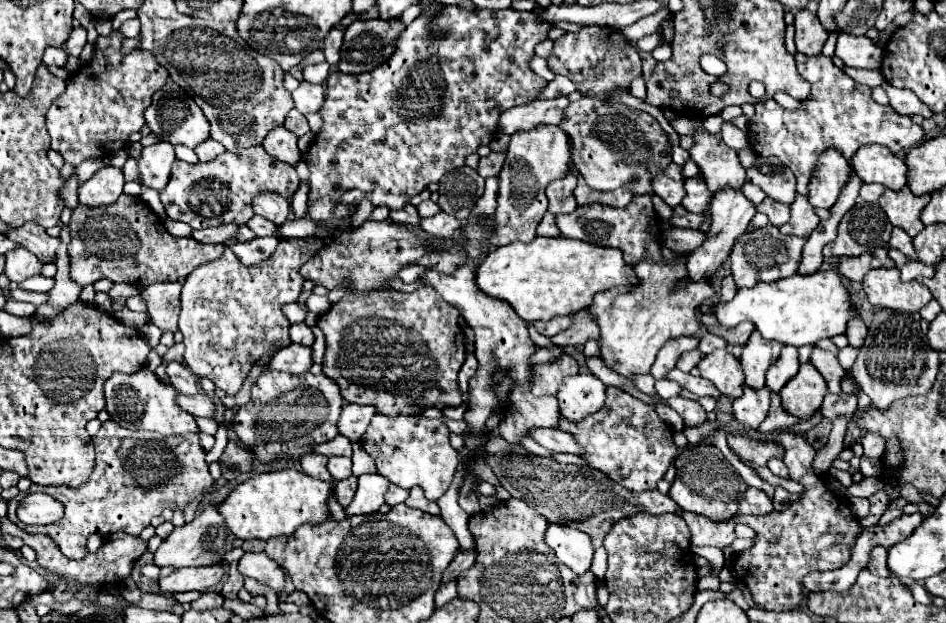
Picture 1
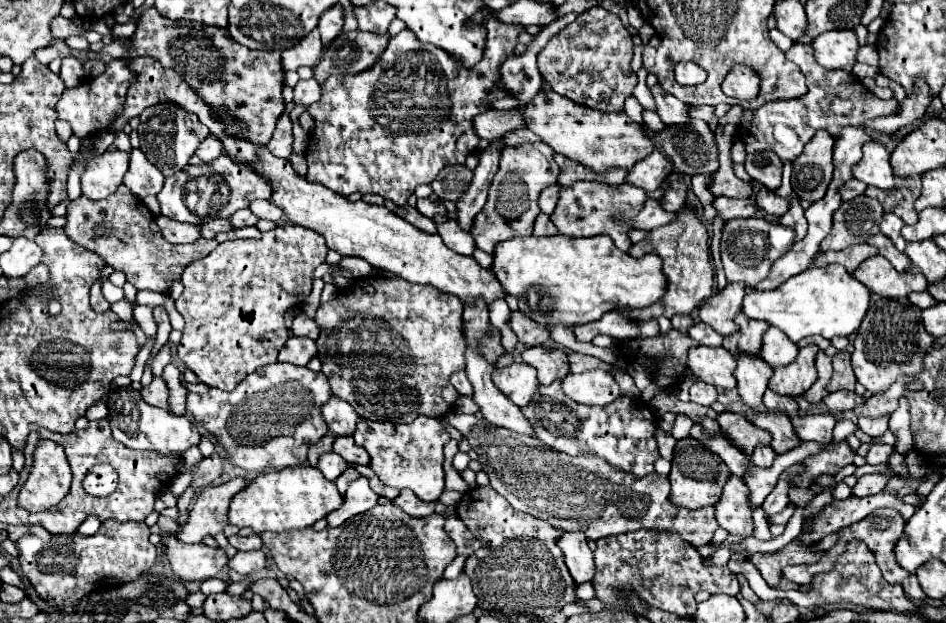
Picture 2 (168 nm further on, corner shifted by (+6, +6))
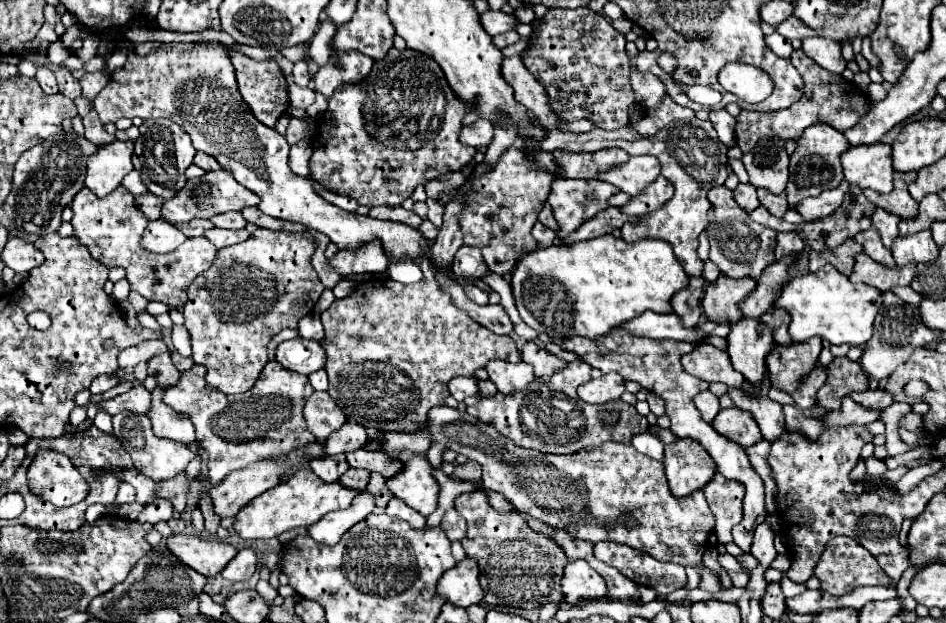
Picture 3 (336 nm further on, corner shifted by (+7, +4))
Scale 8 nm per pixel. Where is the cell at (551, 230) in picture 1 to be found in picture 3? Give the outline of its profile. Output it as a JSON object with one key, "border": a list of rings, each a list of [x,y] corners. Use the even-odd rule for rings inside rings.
{"border":[[[536,221],[534,229],[532,229],[532,235],[534,235],[534,239],[538,241],[538,245],[540,245],[540,247],[548,247],[548,245],[554,245],[554,241],[556,241],[556,233],[554,233],[552,229],[544,227],[540,221]]]}

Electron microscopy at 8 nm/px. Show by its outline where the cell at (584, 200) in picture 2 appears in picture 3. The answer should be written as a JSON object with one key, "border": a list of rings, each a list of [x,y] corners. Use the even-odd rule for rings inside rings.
{"border":[[[556,179],[548,195],[554,219],[560,227],[558,241],[564,241],[584,221],[608,207],[608,199],[618,193],[614,185],[600,179]]]}

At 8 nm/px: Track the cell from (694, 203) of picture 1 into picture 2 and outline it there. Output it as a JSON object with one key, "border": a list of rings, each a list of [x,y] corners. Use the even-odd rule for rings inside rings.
{"border":[[[673,171],[669,177],[669,187],[661,199],[661,205],[665,207],[665,211],[679,211],[685,201],[687,201],[685,177],[681,173]]]}

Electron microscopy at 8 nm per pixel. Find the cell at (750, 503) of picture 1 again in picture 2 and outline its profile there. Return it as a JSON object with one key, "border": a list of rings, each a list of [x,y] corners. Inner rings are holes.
{"border":[[[731,475],[723,487],[721,499],[715,503],[717,523],[731,535],[739,535],[739,537],[753,535],[753,521],[751,521],[747,495],[749,489],[741,481],[741,477]]]}

